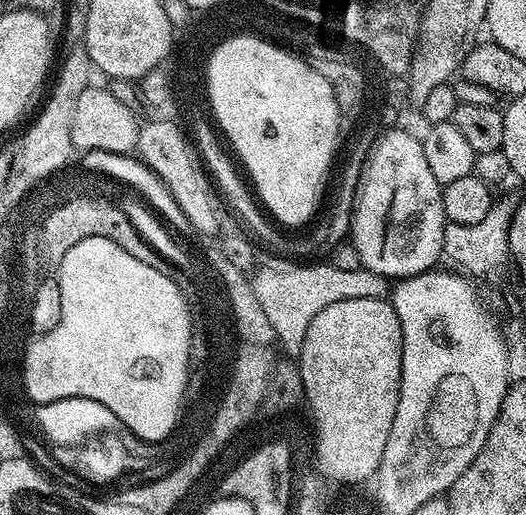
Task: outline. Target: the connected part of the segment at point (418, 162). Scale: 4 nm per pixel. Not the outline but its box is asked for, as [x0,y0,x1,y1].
[348,129,448,281]

